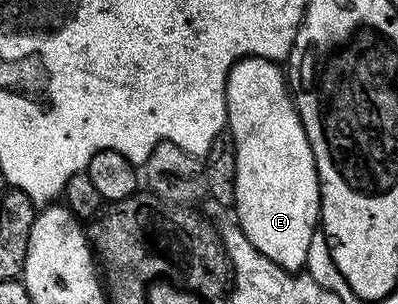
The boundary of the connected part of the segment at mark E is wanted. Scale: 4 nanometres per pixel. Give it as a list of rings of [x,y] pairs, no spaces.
[[[245,56],[244,59],[238,60],[232,65],[232,69],[227,74],[226,83],[222,88],[222,96],[228,99],[228,128],[232,131],[232,133],[230,133],[230,139],[236,146],[235,223],[246,234],[248,241],[250,241],[259,252],[266,254],[266,258],[270,258],[270,262],[282,266],[287,272],[299,273],[307,262],[310,238],[318,231],[318,225],[320,223],[320,179],[316,173],[316,163],[314,162],[314,154],[310,150],[308,135],[302,126],[300,116],[296,113],[296,106],[290,95],[285,69],[275,60],[267,60],[261,56]]]

